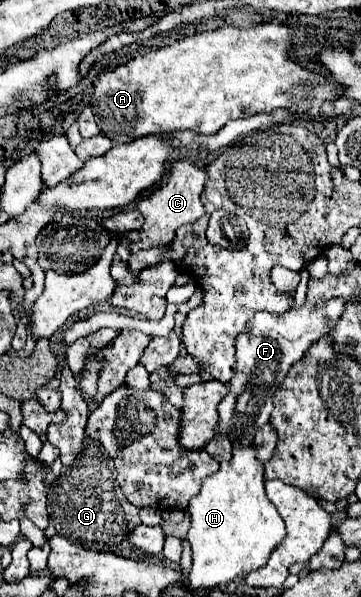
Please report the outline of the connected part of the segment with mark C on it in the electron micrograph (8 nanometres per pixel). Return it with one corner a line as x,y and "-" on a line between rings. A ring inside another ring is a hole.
176,161
172,165
170,179
166,181
166,185
162,185
158,191
148,195
146,199
138,201
136,207
144,215
144,225
140,229
140,241
130,243
130,251
138,253
142,249
170,245
178,227
196,223
204,215
204,205
200,201
200,193
204,191
206,179
208,179
208,175
202,165
196,165
190,161

